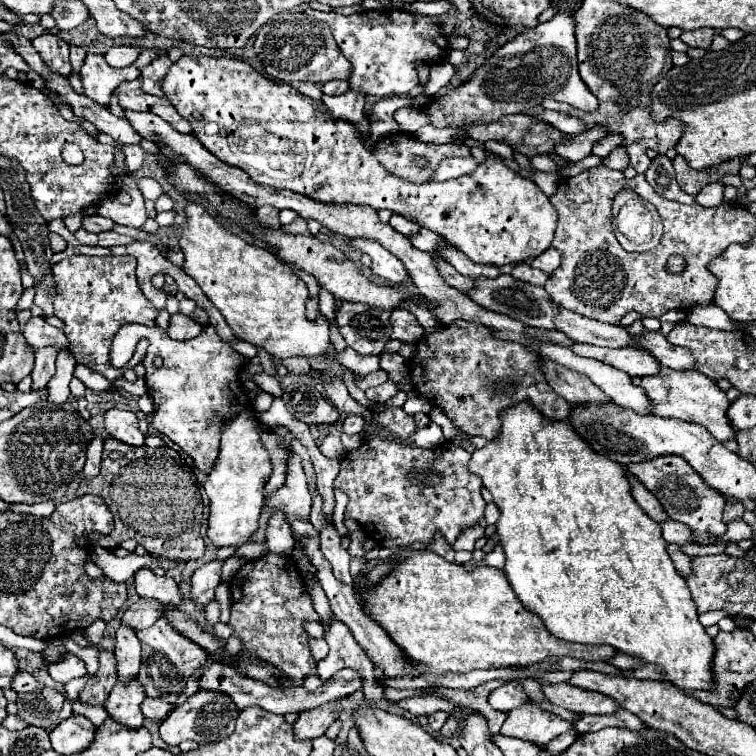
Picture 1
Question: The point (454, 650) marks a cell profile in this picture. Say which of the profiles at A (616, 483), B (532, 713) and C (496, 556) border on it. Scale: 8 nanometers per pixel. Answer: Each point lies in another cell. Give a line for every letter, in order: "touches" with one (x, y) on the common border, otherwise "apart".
A: touches (543, 622)
B: apart
C: touches (493, 567)

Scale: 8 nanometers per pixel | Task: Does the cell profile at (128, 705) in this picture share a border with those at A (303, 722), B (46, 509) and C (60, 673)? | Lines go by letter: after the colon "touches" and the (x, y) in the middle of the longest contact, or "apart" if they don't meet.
A: apart
B: apart
C: apart

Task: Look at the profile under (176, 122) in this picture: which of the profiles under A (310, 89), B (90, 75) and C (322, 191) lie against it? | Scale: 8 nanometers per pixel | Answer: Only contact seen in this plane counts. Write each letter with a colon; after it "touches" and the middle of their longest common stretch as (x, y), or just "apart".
A: apart
B: touches (124, 81)
C: touches (179, 113)

